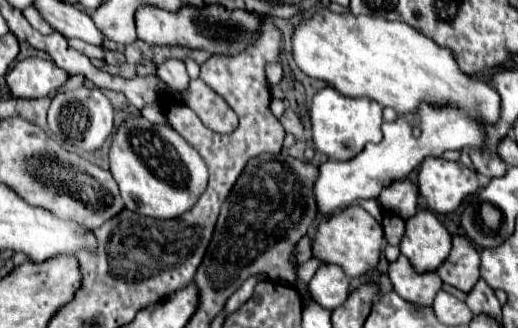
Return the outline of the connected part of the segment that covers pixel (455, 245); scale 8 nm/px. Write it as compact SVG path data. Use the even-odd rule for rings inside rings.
M462 234L452 236L452 250L448 258L438 268L440 278L446 284L456 286L462 292L468 292L480 278L480 252L478 248Z

